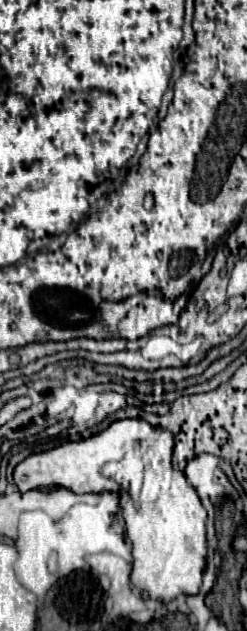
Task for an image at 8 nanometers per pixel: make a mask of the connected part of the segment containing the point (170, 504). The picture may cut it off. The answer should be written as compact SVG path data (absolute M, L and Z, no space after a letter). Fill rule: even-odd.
M172 464L160 466L160 470L146 474L146 486L142 488L142 510L136 510L136 518L126 520L126 534L132 542L134 570L132 584L140 592L146 592L152 600L172 602L178 594L198 594L202 586L202 572L206 566L206 508L202 506L196 490L182 472L176 472Z

